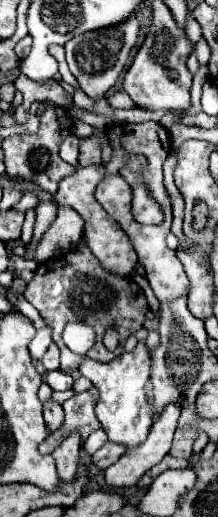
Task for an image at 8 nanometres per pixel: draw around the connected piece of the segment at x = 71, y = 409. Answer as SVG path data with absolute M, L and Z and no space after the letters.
M89 388L89 390L69 398L63 404L63 410L65 410L63 426L57 432L53 432L45 442L39 444L39 452L41 454L51 454L51 450L57 448L61 444L61 440L71 432L79 432L81 440L85 440L93 430L97 430L99 420L93 412L95 402L97 402L97 390L95 388Z

